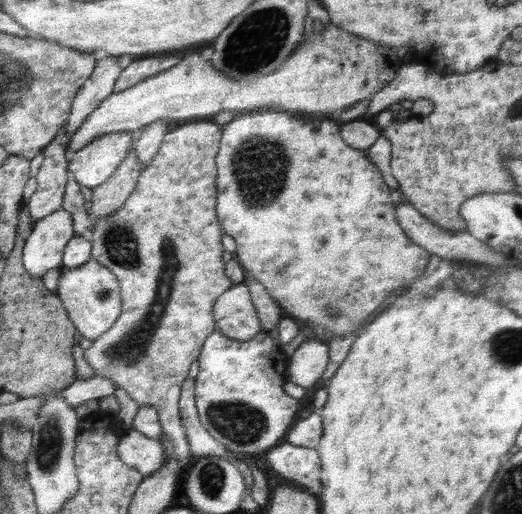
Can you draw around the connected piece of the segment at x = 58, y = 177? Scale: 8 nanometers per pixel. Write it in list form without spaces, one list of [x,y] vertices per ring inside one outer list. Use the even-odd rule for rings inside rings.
[[[64,125],[63,133],[51,140],[41,153],[43,161],[35,176],[37,188],[26,202],[34,222],[62,207],[70,159],[66,153],[67,142],[67,126]]]

